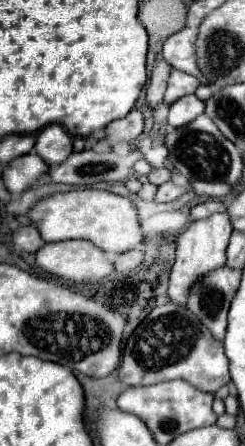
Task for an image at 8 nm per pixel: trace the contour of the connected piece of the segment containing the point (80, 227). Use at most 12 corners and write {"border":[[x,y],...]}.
{"border":[[55,193],[29,211],[45,243],[91,239],[119,255],[145,241],[133,201]]}

